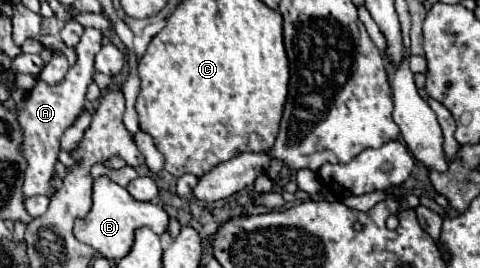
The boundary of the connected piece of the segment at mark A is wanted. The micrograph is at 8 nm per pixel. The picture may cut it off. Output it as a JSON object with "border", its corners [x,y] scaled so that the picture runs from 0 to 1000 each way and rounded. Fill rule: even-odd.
{"border":[[[181,101],[169,153],[156,175],[160,228],[144,265],[135,272],[135,295],[119,317],[98,317],[94,302],[77,302],[73,325],[56,347],[52,362],[52,407],[35,414],[35,451],[44,459],[48,489],[48,534],[44,534],[44,578],[52,578],[56,601],[56,638],[52,638],[52,690],[48,720],[52,735],[65,728],[94,728],[106,735],[110,698],[106,698],[106,660],[115,646],[115,608],[123,578],[123,519],[144,481],[156,444],[177,414],[181,384],[181,325],[194,310],[194,213],[210,183],[210,116]]]}

